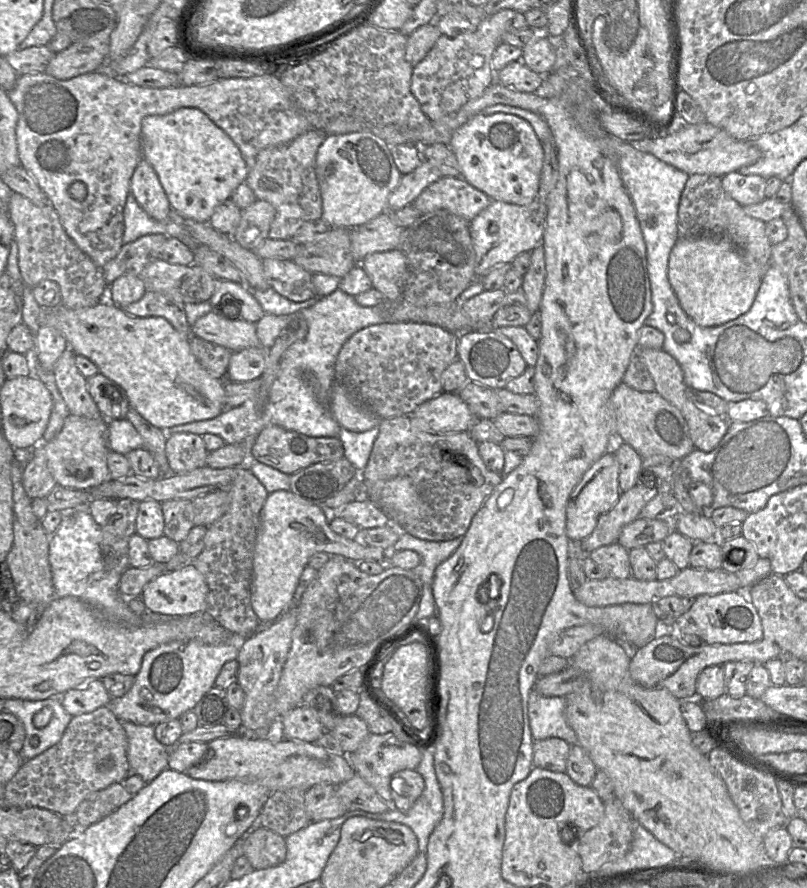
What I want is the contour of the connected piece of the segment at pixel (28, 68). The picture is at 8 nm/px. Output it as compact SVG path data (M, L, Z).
M46 45L17 50L7 55L6 61L18 75L44 73L55 56Z

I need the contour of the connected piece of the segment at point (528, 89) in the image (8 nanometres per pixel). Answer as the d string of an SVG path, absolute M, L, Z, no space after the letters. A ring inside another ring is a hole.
M521 60L514 61L495 73L495 80L509 89L523 93L536 93L544 76L529 69Z

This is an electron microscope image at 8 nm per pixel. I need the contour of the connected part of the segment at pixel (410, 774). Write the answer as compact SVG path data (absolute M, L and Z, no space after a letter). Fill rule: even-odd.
M402 770L395 773L390 779L392 803L401 812L407 812L424 789L424 778L417 770Z

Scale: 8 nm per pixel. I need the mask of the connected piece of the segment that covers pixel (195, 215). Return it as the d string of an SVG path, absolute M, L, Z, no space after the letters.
M197 108L143 118L140 139L143 159L158 175L174 213L196 222L208 223L215 208L229 200L249 171L237 145Z

